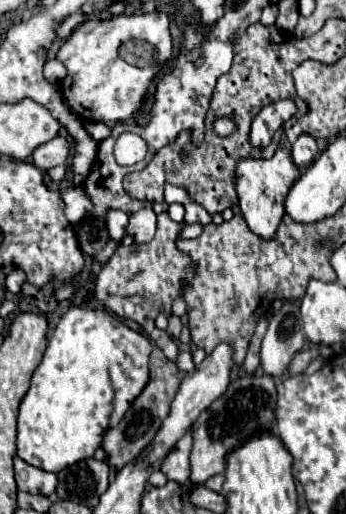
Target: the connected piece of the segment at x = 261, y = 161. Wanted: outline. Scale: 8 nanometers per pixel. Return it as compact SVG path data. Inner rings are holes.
M285 130L273 158L239 158L235 166L235 190L243 218L247 220L251 232L267 240L275 236L275 228L283 218L283 196L287 196L287 188L291 188L291 184L299 178L299 168L291 158L291 144L295 142L295 138L297 136L293 134L293 130Z

